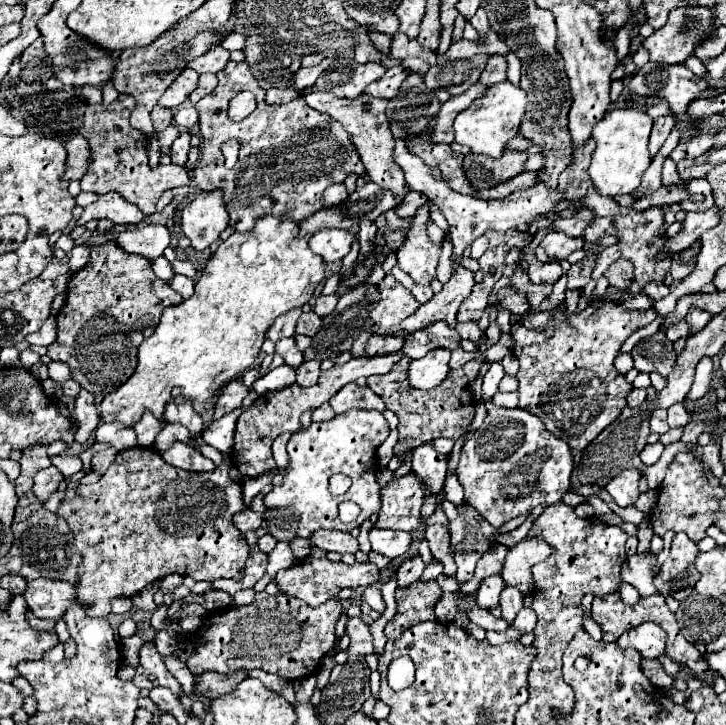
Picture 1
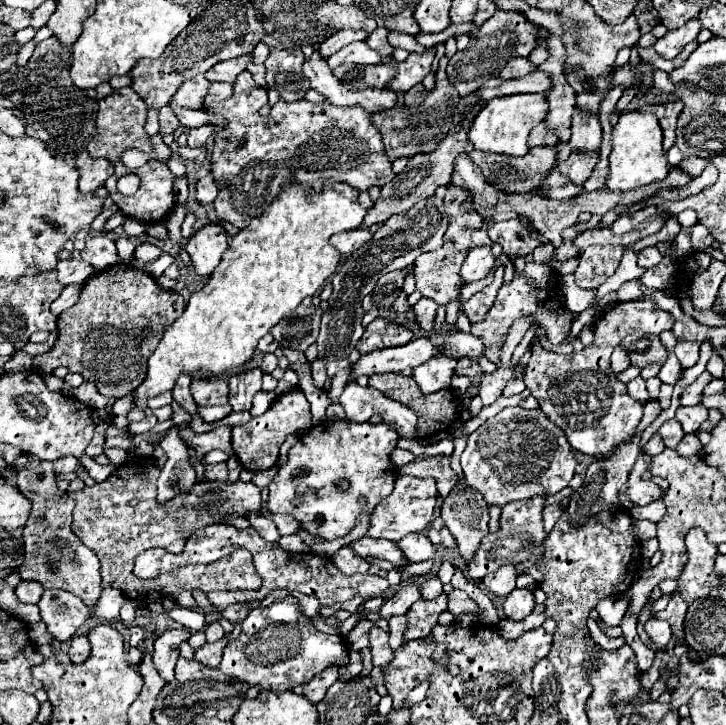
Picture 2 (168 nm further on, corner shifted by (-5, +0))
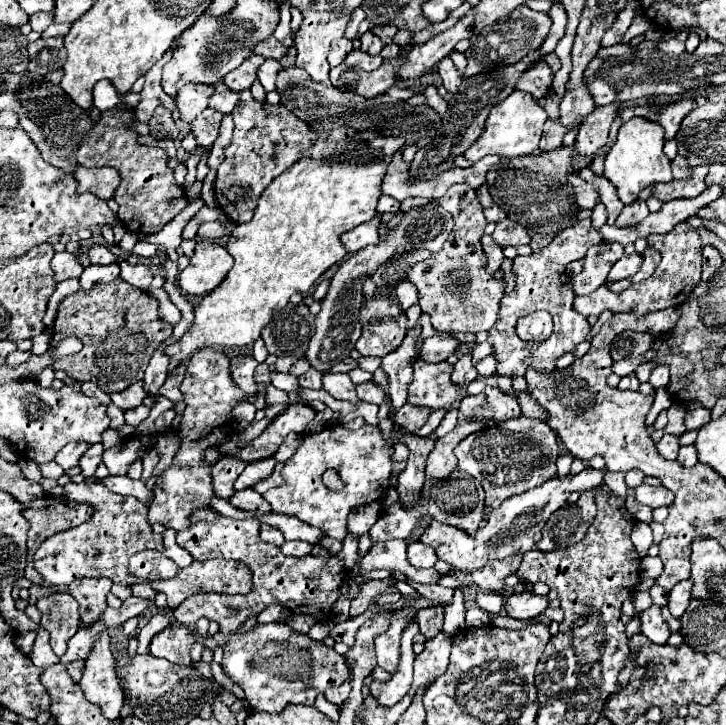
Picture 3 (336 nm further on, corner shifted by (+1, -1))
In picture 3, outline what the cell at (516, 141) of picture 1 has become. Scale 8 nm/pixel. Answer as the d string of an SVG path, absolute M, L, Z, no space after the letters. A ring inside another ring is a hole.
M547 121L545 123L545 131L543 131L543 137L541 137L541 143L539 143L539 149L541 151L551 151L551 149L557 149L563 145L563 137L565 133L569 133L573 128L577 127L577 123L565 127L561 123L555 121Z

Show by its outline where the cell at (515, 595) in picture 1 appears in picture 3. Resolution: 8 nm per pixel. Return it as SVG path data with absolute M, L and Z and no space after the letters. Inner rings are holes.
M525 591L525 593L513 593L505 603L505 611L509 617L525 621L539 617L547 609L547 605L549 605L547 597Z

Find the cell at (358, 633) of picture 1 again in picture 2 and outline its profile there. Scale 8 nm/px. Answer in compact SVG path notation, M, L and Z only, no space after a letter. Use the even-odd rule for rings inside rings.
M373 626L369 630L369 648L373 654L373 666L383 666L389 660L393 660L393 650L389 648L389 634L383 632L381 628Z

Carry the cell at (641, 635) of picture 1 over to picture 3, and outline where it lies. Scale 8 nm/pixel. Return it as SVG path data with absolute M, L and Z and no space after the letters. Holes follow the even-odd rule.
M651 605L649 609L645 609L641 613L641 621L643 621L643 631L653 643L657 645L665 645L671 631L669 631L669 625L665 623L663 615L661 615L661 607L657 605Z

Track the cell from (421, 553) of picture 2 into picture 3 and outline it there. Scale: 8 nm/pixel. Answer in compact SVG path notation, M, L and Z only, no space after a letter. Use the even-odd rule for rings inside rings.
M413 541L413 543L409 545L407 557L409 557L409 563L411 563L413 567L419 567L419 569L421 569L421 567L423 567L423 569L429 569L429 567L433 567L433 565L437 563L437 555L435 555L433 547L423 545L423 543L419 543L419 541Z

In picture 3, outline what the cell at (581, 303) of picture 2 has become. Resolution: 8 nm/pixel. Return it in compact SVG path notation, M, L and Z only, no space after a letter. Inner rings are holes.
M685 221L677 225L673 231L665 235L649 235L647 245L657 249L661 253L661 263L653 271L653 275L643 283L633 283L623 293L611 293L605 285L597 287L591 295L577 295L575 297L575 309L589 317L589 315L601 315L603 311L629 311L637 315L647 315L653 311L661 311L667 307L679 307L689 297L691 289L701 281L701 237L697 233L697 227L687 225Z

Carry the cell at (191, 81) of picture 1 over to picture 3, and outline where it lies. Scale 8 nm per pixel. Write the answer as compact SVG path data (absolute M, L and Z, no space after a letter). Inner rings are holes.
M185 85L179 93L177 93L177 109L181 113L181 121L191 123L205 107L207 107L207 99L215 89L209 85Z

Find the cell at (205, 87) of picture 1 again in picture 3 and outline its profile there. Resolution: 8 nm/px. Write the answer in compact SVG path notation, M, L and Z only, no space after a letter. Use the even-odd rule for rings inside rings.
M225 83L215 85L215 93L209 97L209 107L221 111L221 113L231 113L239 101L239 95L227 89Z

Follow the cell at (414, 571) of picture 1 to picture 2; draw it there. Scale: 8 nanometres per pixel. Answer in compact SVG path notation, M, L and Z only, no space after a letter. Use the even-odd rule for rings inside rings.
M405 582L405 584L399 586L395 596L385 600L385 604L379 608L379 616L389 618L393 614L405 614L411 608L411 604L419 598L421 598L419 584L417 582Z

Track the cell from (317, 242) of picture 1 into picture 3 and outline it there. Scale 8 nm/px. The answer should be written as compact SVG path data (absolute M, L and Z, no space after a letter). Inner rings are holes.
M375 215L371 221L361 223L359 227L355 227L355 229L341 235L341 239L343 239L341 243L349 249L349 255L353 255L353 253L357 253L357 251L361 251L369 245L379 243L379 233L377 233L379 223L381 223L381 217Z

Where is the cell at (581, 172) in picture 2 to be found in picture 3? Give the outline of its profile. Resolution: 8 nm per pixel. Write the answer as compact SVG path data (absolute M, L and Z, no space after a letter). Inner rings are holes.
M619 103L595 107L595 111L589 117L585 117L585 121L579 127L575 149L579 153L589 153L589 157L595 157L595 151L607 143L609 127L617 117L617 113L619 113Z

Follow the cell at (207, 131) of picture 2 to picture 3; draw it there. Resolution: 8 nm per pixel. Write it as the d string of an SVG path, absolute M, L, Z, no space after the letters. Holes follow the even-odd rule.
M207 107L201 115L197 115L197 119L191 123L191 131L193 135L197 137L197 143L205 149L209 149L217 135L219 135L219 127L221 127L221 119L223 119L223 113Z

